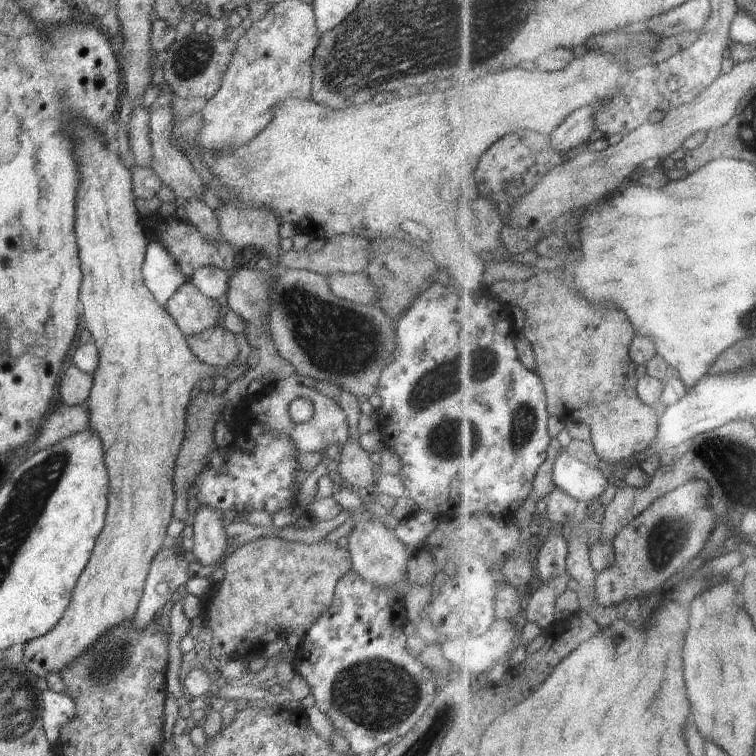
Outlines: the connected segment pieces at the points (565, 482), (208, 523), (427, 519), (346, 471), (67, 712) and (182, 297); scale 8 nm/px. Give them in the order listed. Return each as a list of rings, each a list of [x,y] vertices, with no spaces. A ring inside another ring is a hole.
[[[564,449],[556,458],[553,471],[556,486],[581,501],[597,501],[598,496],[614,483],[611,476],[576,458]]]
[[[202,502],[199,504],[200,508],[196,512],[192,526],[194,528],[194,546],[191,552],[203,565],[203,572],[207,573],[213,564],[224,560],[229,549],[223,514]]]
[[[419,510],[414,516],[404,518],[395,529],[395,536],[404,547],[416,547],[422,544],[433,532],[441,520],[436,520],[434,513]]]
[[[352,438],[346,447],[342,448],[340,460],[337,462],[345,486],[353,490],[374,486],[378,469],[371,462],[369,455],[359,442]]]
[[[51,690],[43,692],[43,729],[52,746],[56,747],[61,730],[77,717],[77,706],[68,695]]]
[[[187,280],[165,305],[178,329],[185,337],[197,335],[218,325],[221,307]]]

